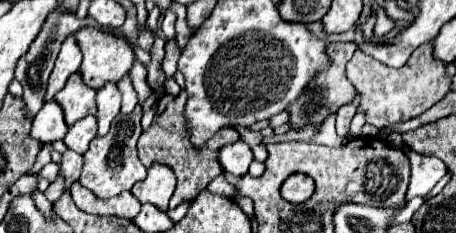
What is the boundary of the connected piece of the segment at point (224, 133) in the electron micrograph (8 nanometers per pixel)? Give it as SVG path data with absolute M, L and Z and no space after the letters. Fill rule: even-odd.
M181 90L177 96L171 96L171 94L163 94L157 102L157 114L155 114L155 120L151 124L151 130L143 132L139 142L137 142L137 150L139 150L139 158L141 162L149 168L153 162L163 162L167 166L173 168L175 176L177 176L177 188L175 188L175 194L171 196L171 202L169 202L169 208L175 208L179 206L183 200L193 200L203 188L207 188L207 184L217 178L223 168L219 164L219 150L221 146L225 144L233 144L239 140L239 132L231 126L227 128L221 128L211 140L207 146L203 146L201 150L197 150L191 142L189 142L189 136L185 134L185 118L183 118L183 106L187 102L187 94L185 90Z

